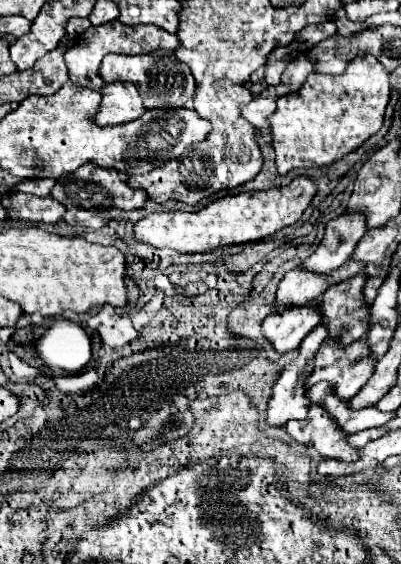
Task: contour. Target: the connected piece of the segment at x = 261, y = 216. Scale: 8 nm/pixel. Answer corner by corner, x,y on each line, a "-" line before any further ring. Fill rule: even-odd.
296,177
290,185
280,189
272,187
268,191
246,191
214,199
200,211
154,211
134,223
134,237
140,243
158,249
168,247
180,253
204,253
218,247
258,241
274,235
286,225
294,225
314,195
316,185
306,177

